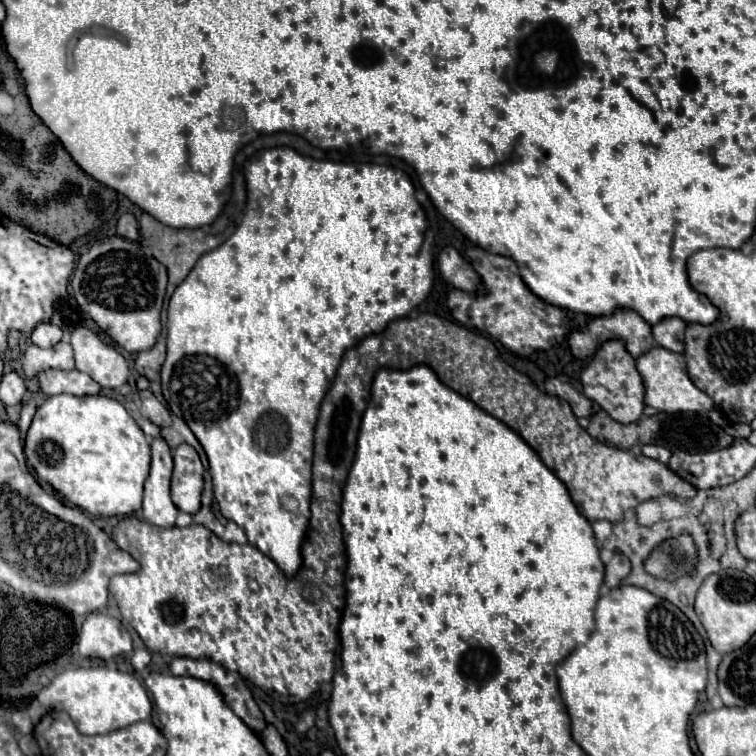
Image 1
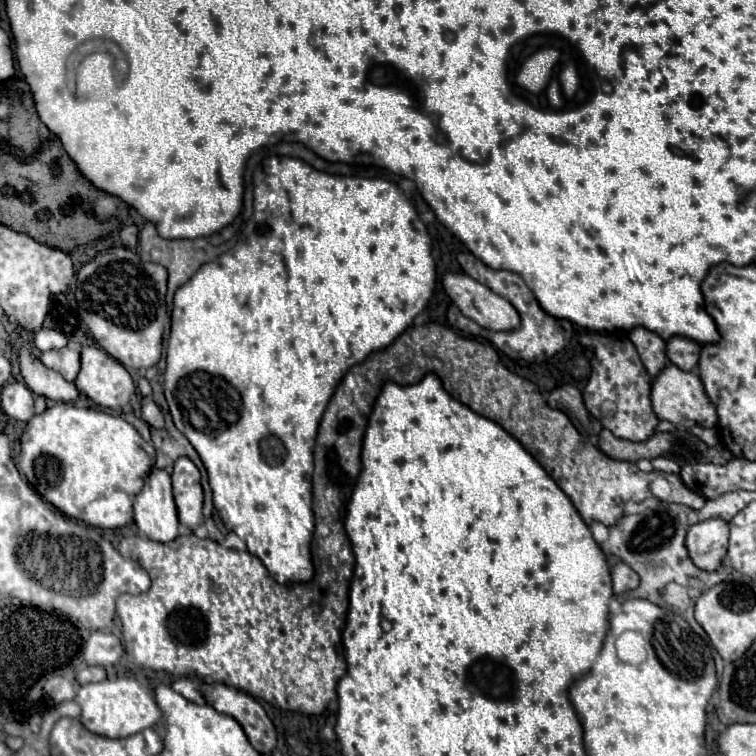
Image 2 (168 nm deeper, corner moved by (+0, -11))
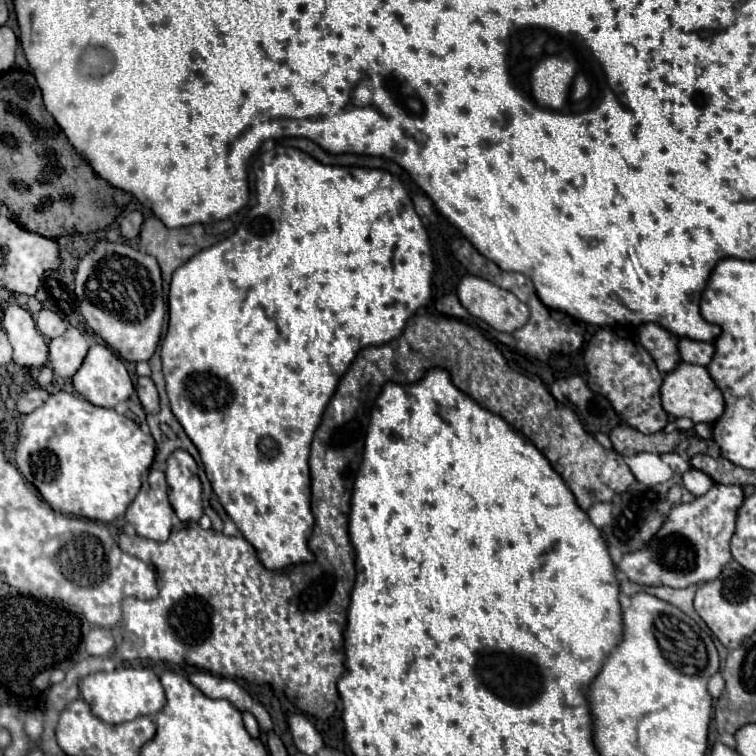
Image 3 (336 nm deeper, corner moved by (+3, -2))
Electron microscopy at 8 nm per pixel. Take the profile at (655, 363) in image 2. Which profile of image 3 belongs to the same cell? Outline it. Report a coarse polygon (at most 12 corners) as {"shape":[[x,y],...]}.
{"shape":[[655,323],[639,327],[639,341],[663,375],[681,363],[679,337]]}

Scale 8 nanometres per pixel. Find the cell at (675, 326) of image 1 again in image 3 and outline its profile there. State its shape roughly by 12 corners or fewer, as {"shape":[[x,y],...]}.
{"shape":[[679,341],[685,363],[709,365],[715,353],[713,343]]}

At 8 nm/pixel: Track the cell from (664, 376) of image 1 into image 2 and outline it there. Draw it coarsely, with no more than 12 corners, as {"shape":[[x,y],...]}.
{"shape":[[674,364],[652,378],[658,420],[718,424],[696,372]]}

